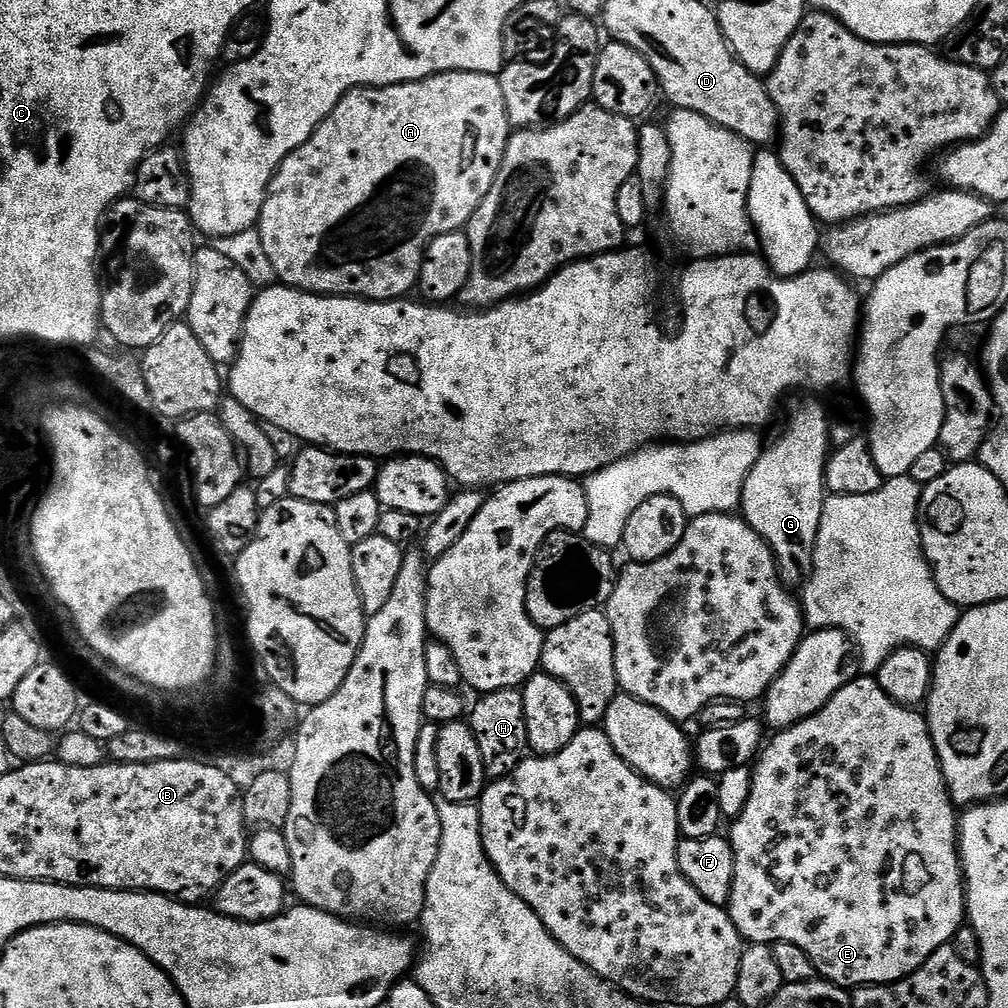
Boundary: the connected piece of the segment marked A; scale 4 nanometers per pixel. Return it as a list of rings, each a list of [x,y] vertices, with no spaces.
[[[437,72],[434,76],[427,76],[425,80],[418,80],[410,84],[391,84],[385,88],[353,88],[351,92],[347,92],[344,97],[341,98],[338,102],[338,106],[334,106],[334,110],[331,114],[316,127],[312,137],[302,146],[298,146],[298,150],[291,152],[291,154],[281,162],[279,170],[276,171],[276,177],[273,178],[272,184],[268,187],[268,196],[264,200],[264,205],[260,211],[258,231],[262,238],[262,246],[266,246],[266,255],[270,258],[270,266],[274,266],[274,270],[276,271],[277,281],[279,281],[281,285],[289,288],[296,288],[299,292],[315,292],[318,296],[358,296],[361,300],[383,301],[398,300],[407,297],[409,293],[411,293],[408,291],[410,291],[411,288],[413,291],[413,289],[419,285],[424,252],[430,246],[430,242],[434,242],[434,238],[438,238],[442,234],[461,231],[478,210],[482,198],[486,198],[486,194],[490,194],[490,186],[494,186],[494,178],[498,174],[498,170],[502,166],[502,158],[506,154],[509,135],[510,125],[508,115],[506,114],[506,98],[502,98],[502,86],[500,85],[499,76],[478,74],[477,72]]]

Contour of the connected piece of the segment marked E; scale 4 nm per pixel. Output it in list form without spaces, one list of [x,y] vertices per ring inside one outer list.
[[[868,674],[857,675],[855,680],[851,680],[846,686],[842,686],[832,697],[830,702],[826,702],[826,706],[822,706],[820,712],[815,712],[810,718],[799,720],[797,724],[792,725],[775,733],[776,737],[769,739],[763,745],[762,751],[759,753],[758,759],[755,761],[754,767],[751,769],[752,785],[750,786],[750,794],[746,798],[746,806],[742,806],[742,814],[738,814],[731,821],[732,833],[730,839],[732,841],[732,849],[734,850],[734,882],[730,890],[730,898],[726,905],[728,917],[734,922],[734,926],[739,930],[741,937],[748,944],[771,944],[773,946],[782,942],[790,942],[794,946],[798,946],[798,950],[806,950],[806,954],[810,958],[810,962],[814,962],[817,973],[823,979],[829,980],[831,984],[838,984],[842,988],[855,990],[861,986],[870,984],[892,984],[895,980],[901,980],[910,975],[914,970],[918,970],[926,962],[926,958],[930,958],[930,954],[934,954],[934,950],[951,945],[952,939],[956,937],[959,928],[965,927],[966,913],[964,910],[964,871],[960,868],[960,833],[958,831],[958,808],[952,803],[952,795],[948,793],[948,783],[942,774],[942,766],[940,759],[936,753],[936,747],[932,741],[932,735],[928,729],[927,719],[923,715],[918,714],[919,711],[913,710],[911,707],[904,707],[899,702],[892,700],[887,696],[886,691],[876,678]]]

